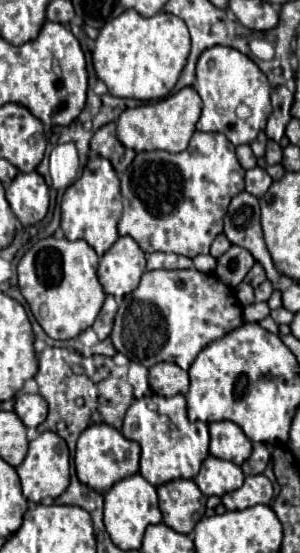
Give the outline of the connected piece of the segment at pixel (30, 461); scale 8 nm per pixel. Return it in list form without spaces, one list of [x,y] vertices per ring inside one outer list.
[[[43,432],[35,440],[29,442],[29,452],[25,460],[17,466],[17,474],[21,478],[23,496],[33,500],[35,504],[55,500],[69,486],[69,448],[61,436],[55,432]]]

